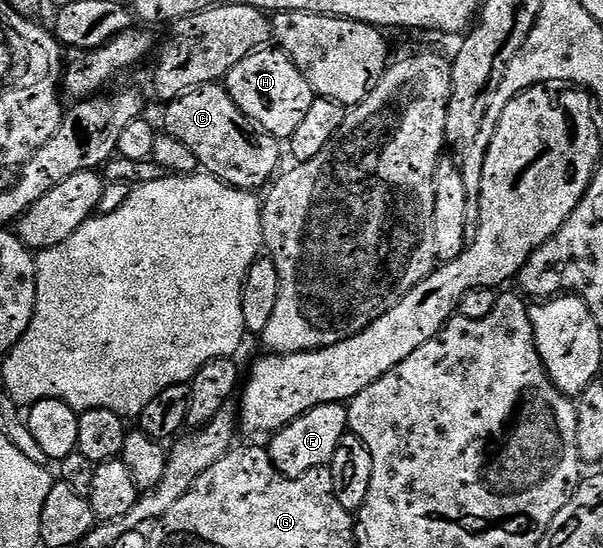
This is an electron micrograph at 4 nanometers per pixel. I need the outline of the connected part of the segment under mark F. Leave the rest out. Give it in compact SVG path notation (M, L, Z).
M344 403L319 405L291 421L283 429L273 432L267 450L275 469L292 479L311 473L311 469L328 467L335 457L335 449L344 441L349 431L349 409Z

